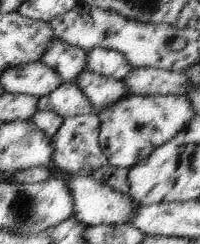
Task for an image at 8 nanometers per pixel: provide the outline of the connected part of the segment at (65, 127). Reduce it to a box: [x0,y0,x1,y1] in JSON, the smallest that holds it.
[50,111,129,194]

